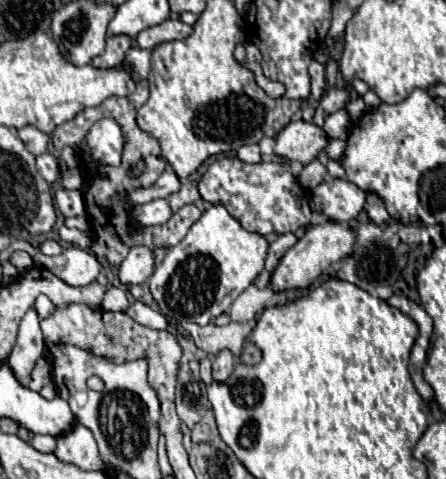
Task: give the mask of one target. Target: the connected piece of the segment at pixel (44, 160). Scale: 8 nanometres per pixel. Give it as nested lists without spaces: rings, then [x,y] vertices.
[[[42,153],[36,157],[36,167],[40,171],[40,175],[48,181],[48,183],[54,183],[60,175],[60,163],[58,159],[52,155],[52,153]]]

